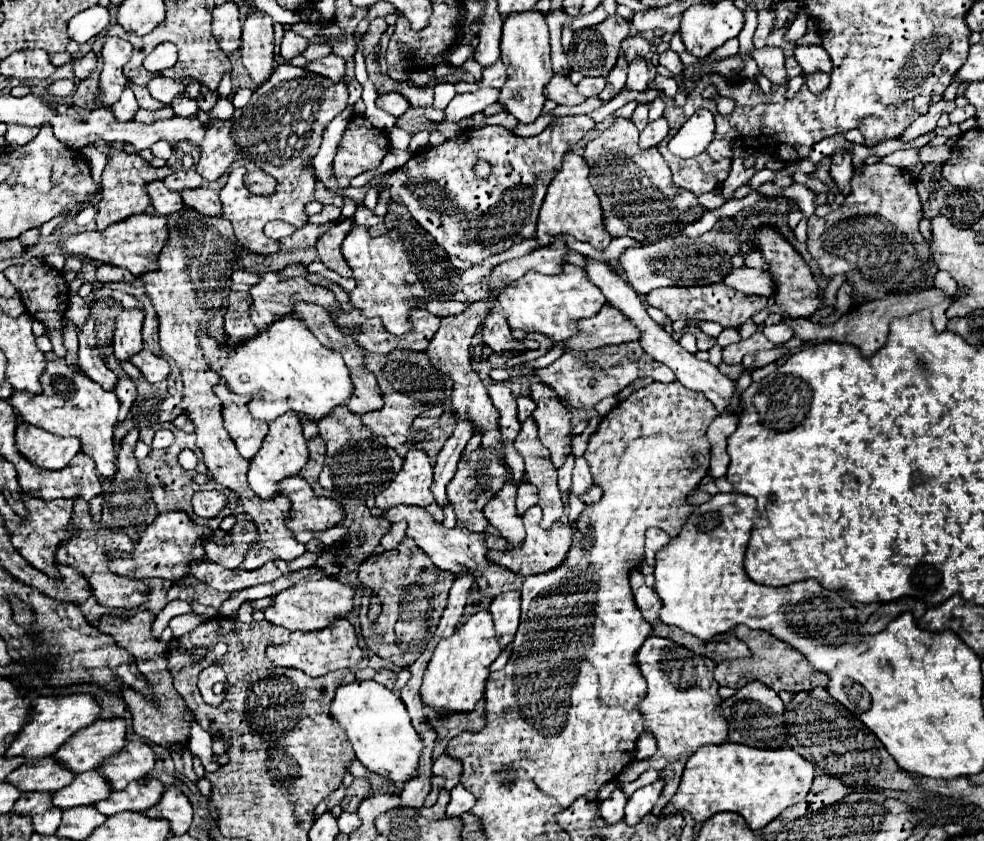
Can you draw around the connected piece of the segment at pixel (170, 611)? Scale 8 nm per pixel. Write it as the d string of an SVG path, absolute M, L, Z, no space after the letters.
M172 600L172 602L168 602L162 610L160 610L160 614L156 616L156 620L154 620L154 636L160 636L162 634L162 630L168 626L168 622L174 618L174 616L180 616L180 614L190 614L192 612L192 606L190 606L190 602L184 602L184 600Z

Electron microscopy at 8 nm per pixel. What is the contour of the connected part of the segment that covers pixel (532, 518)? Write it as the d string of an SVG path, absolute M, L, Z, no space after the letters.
M532 506L528 508L528 512L524 512L522 516L522 522L524 522L524 528L526 528L526 538L522 540L522 544L518 546L512 546L504 552L498 552L498 550L490 550L488 552L488 558L492 562L498 562L502 566L506 566L508 570L512 572L518 572L518 574L524 574L524 576L530 576L530 574L540 574L540 572L546 572L550 568L556 568L556 564L562 564L566 552L568 552L568 544L572 540L572 534L574 534L574 528L570 524L564 524L564 522L556 522L552 528L544 530L540 528L540 518L542 518L542 510L540 506Z

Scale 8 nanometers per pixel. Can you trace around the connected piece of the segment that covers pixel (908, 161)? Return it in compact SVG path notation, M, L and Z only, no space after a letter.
M910 148L910 150L898 150L894 154L888 154L888 156L882 156L880 162L884 164L892 164L892 166L898 166L898 168L910 168L914 166L916 162L919 162L919 148Z

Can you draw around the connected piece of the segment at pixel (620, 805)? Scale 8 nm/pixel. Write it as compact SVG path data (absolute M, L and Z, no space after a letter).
M616 786L616 790L612 792L612 796L602 802L600 814L608 822L622 820L624 818L624 806L626 806L626 802L628 802L628 794L622 790L622 786Z

